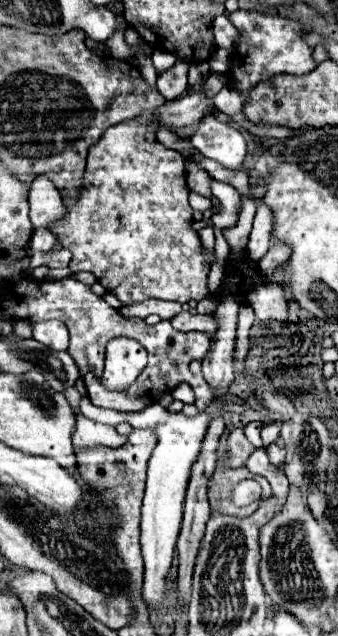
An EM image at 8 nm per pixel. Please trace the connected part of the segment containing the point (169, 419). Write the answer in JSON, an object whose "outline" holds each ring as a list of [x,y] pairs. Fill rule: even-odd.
{"outline":[[[87,396],[79,398],[79,410],[85,418],[109,426],[117,426],[119,422],[129,422],[133,428],[145,428],[157,434],[159,442],[149,458],[147,468],[147,490],[141,508],[141,550],[145,560],[145,584],[143,584],[143,600],[155,612],[163,610],[165,602],[165,588],[167,588],[167,574],[171,568],[173,552],[177,534],[181,528],[183,516],[183,500],[185,490],[191,476],[191,466],[199,456],[203,438],[207,434],[209,422],[213,420],[211,412],[197,412],[195,416],[185,416],[183,412],[171,412],[161,404],[149,404],[139,412],[117,412],[117,410],[103,410],[91,404]]]}

